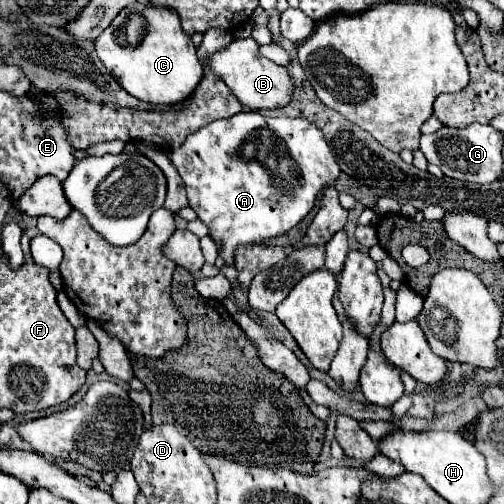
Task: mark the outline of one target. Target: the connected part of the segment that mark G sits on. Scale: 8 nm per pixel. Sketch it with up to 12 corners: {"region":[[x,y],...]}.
{"region":[[443,126],[421,152],[449,178],[501,178],[503,134],[493,126]]}

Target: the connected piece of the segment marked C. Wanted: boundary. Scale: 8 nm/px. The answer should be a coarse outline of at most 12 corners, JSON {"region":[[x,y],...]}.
{"region":[[123,8],[95,40],[121,88],[179,104],[203,78],[167,8]]}

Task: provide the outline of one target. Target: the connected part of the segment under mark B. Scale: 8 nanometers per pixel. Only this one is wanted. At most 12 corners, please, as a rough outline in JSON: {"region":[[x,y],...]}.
{"region":[[237,40],[205,66],[249,108],[279,108],[293,80],[271,60],[237,60]]}

